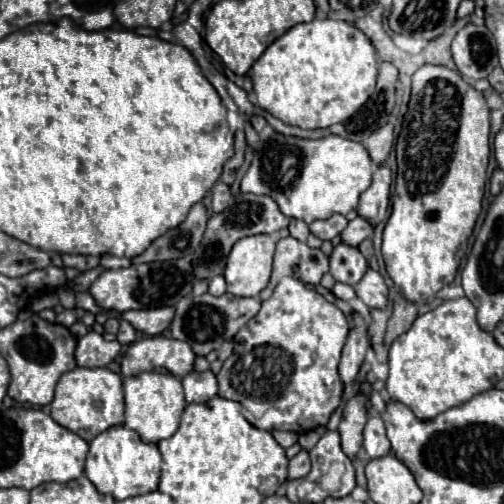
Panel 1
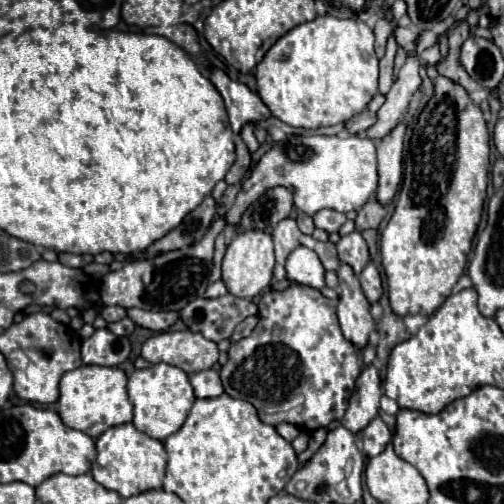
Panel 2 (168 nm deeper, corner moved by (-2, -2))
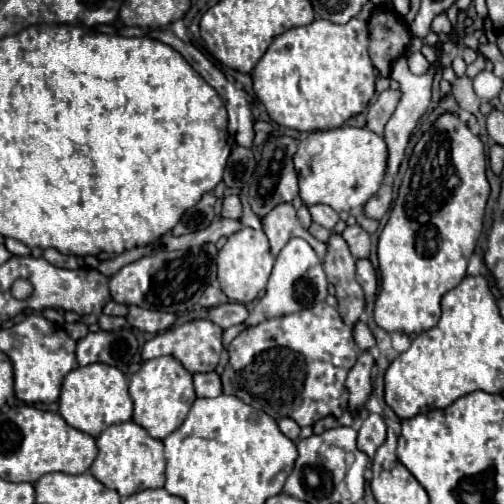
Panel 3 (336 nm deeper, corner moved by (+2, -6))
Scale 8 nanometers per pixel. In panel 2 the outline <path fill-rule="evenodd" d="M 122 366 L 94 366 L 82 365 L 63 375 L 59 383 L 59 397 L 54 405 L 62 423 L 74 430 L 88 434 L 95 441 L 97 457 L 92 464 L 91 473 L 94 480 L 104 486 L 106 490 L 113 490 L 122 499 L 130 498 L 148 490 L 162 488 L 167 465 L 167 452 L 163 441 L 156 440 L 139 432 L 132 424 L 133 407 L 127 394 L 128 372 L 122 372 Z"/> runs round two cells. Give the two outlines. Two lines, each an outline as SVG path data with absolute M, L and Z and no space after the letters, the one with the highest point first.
M82 365L63 375L59 383L59 397L54 405L62 423L74 430L98 439L109 427L131 423L133 407L127 394L128 372L122 372L122 366Z
M132 423L109 427L95 440L97 457L92 464L94 480L106 490L113 490L122 499L148 490L162 488L167 465L163 441L139 432Z

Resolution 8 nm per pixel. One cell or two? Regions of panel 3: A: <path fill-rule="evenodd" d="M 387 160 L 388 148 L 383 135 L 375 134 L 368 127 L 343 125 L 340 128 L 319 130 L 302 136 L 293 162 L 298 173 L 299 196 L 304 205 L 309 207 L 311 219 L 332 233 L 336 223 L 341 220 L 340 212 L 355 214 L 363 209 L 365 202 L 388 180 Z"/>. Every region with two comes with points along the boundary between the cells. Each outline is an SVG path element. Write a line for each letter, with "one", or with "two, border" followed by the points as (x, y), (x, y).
A: two, border (309, 207), (314, 203), (325, 203), (338, 213)

